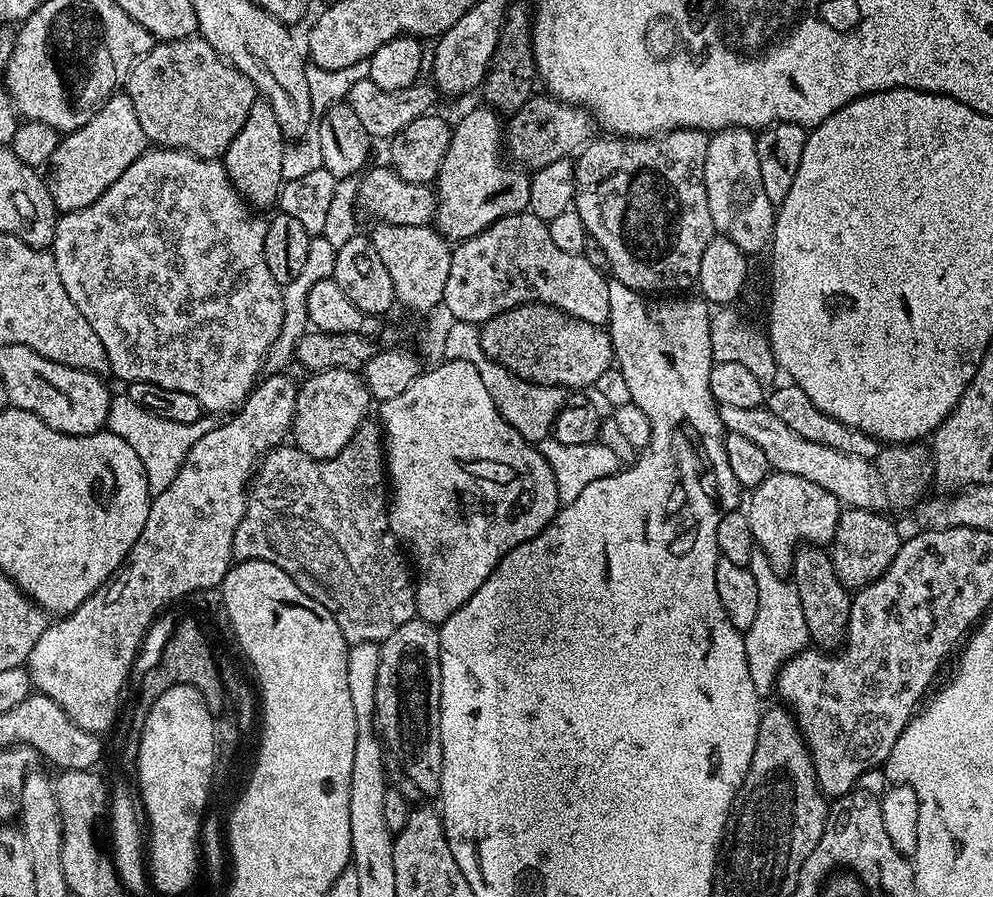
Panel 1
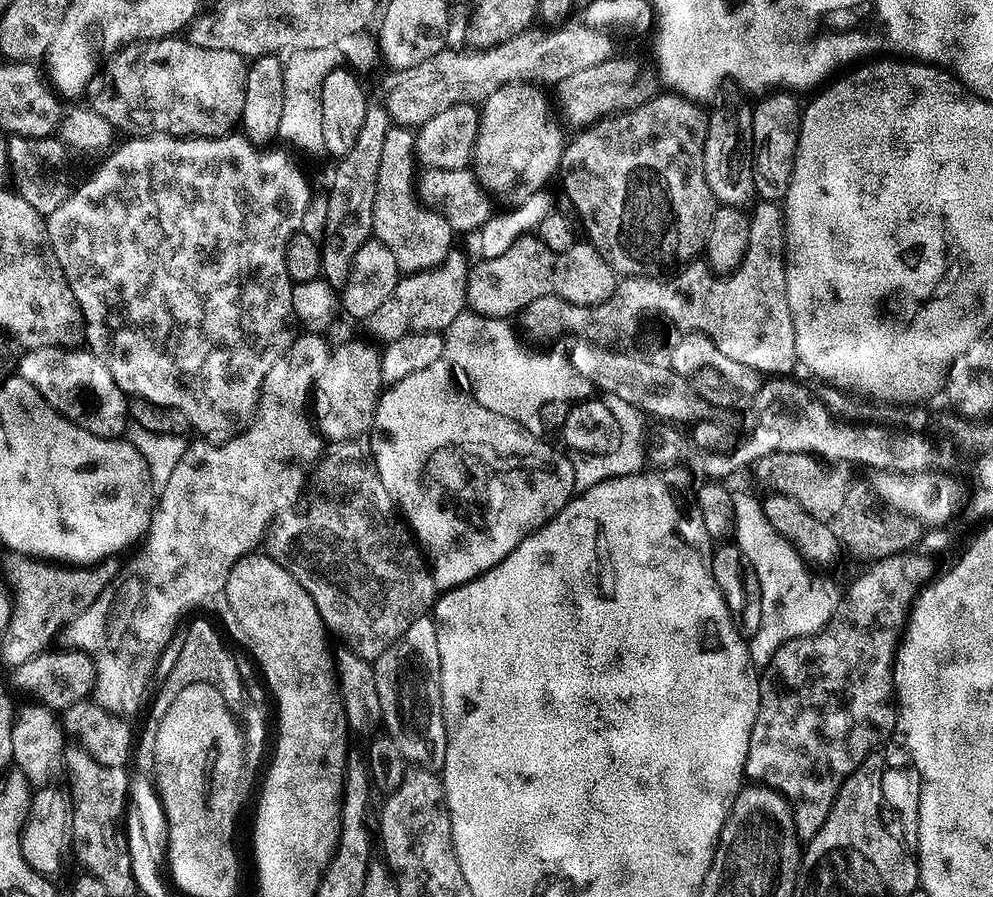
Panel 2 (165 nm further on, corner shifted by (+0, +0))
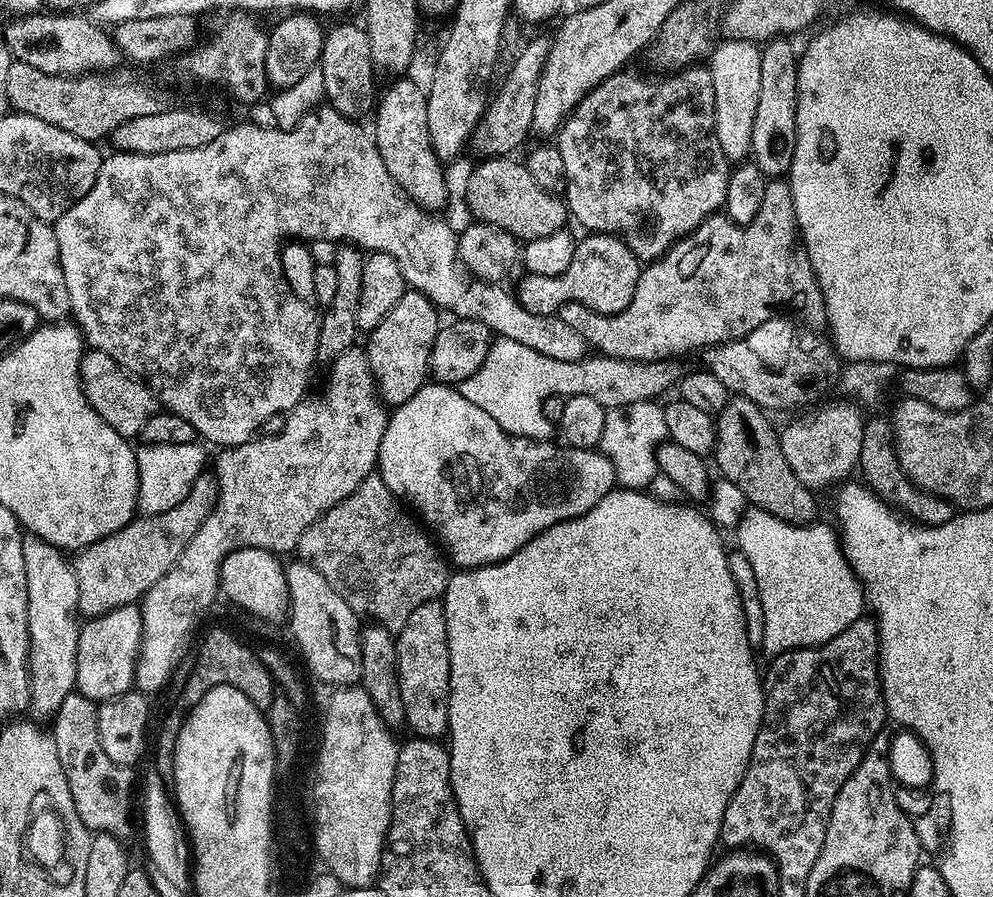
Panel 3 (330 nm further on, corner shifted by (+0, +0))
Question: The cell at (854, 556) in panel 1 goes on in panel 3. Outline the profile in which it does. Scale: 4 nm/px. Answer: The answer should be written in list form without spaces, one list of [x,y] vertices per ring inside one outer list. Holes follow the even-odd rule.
[[[880,416],[867,421],[864,425],[862,438],[862,454],[860,455],[859,471],[864,471],[863,483],[871,488],[880,499],[886,501],[897,513],[911,518],[917,524],[924,524],[928,528],[942,526],[942,522],[950,522],[958,515],[958,508],[946,497],[926,492],[912,483],[906,472],[900,468],[896,457],[896,445],[893,443],[891,423]]]

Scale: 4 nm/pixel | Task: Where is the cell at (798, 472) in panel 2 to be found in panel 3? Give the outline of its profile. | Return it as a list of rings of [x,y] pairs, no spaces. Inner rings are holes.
[[[840,400],[813,416],[804,416],[786,425],[784,432],[782,428],[779,433],[782,454],[786,462],[790,462],[790,470],[798,474],[798,482],[813,490],[828,488],[831,484],[843,485],[860,463],[865,423],[866,416],[860,413],[858,405]]]

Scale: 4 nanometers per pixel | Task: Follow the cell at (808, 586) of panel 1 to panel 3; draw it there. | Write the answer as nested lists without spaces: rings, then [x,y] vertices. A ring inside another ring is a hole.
[[[737,395],[718,413],[714,461],[720,467],[719,475],[738,486],[751,507],[766,510],[782,522],[811,525],[817,519],[813,489],[798,482],[798,474],[790,470],[790,462],[782,454],[777,429],[772,429],[764,416],[767,416],[765,409]]]

